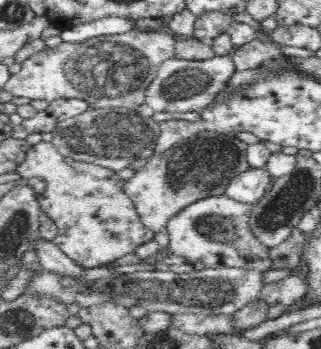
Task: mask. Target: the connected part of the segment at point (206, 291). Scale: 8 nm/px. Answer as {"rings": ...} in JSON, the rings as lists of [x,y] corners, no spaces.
{"rings":[[[96,267],[87,270],[87,282],[78,283],[72,281],[68,277],[58,276],[54,272],[44,272],[34,280],[34,292],[54,292],[58,296],[58,300],[70,304],[77,303],[80,307],[87,307],[95,305],[96,303],[103,303],[104,301],[115,297],[123,298],[126,307],[133,304],[145,304],[150,311],[162,311],[165,313],[181,313],[193,312],[201,315],[231,315],[233,312],[239,311],[240,308],[252,302],[256,298],[264,286],[264,274],[260,270],[245,270],[238,267],[218,267],[205,268],[204,270],[196,272],[186,272],[186,274],[172,274],[174,280],[129,280],[127,275],[120,275],[114,270],[108,270],[107,267]]]}

